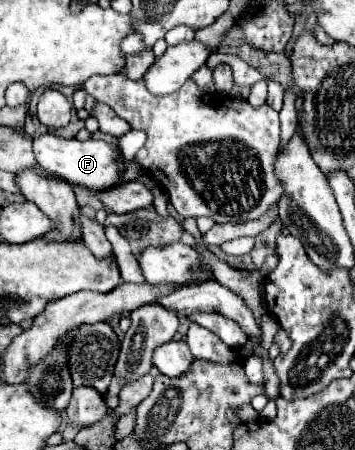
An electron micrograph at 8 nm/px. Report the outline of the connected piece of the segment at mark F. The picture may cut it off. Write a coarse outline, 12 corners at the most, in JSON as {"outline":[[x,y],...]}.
{"outline":[[33,140],[37,162],[71,184],[121,182],[117,152],[103,140]]}

